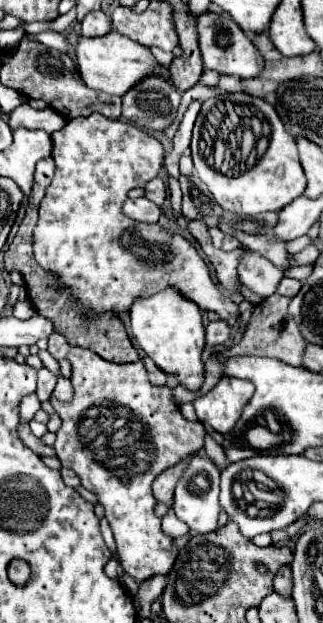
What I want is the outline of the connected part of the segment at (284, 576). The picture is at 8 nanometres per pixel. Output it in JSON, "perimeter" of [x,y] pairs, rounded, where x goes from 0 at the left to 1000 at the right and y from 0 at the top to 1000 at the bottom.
{"perimeter":[[[898,907],[867,913],[867,920],[854,920],[848,949],[879,955],[879,958],[898,958],[898,952],[904,952],[904,913],[898,913]]]}

